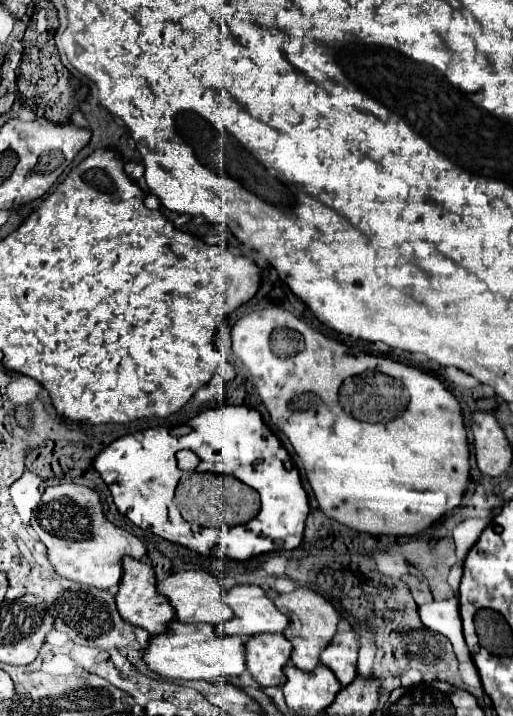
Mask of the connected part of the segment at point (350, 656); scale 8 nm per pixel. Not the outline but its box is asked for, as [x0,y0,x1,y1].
[320,632,358,686]

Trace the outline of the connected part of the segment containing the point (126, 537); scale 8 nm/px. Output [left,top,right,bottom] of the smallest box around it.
[32,484,146,590]

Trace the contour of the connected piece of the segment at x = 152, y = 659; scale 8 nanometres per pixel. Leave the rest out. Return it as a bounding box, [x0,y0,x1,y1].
[144,622,246,682]

